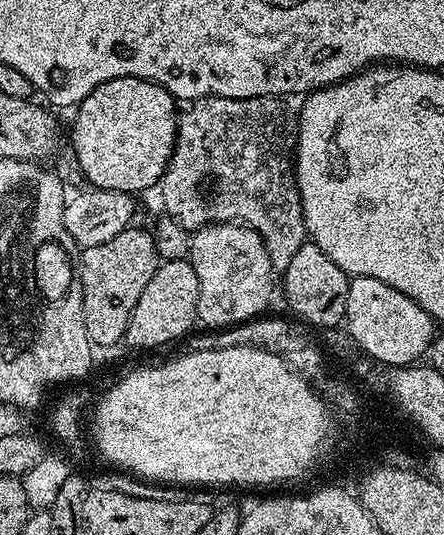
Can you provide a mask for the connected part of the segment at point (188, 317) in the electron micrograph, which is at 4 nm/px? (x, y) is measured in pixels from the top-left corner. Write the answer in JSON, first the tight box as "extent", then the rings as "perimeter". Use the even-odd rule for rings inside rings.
{"extent":[126,259,198,349],"perimeter":[[[187,259],[164,260],[156,269],[153,279],[145,283],[137,307],[127,324],[126,344],[135,349],[159,349],[167,347],[171,340],[186,338],[197,325],[195,312],[198,301],[197,275]]]}

